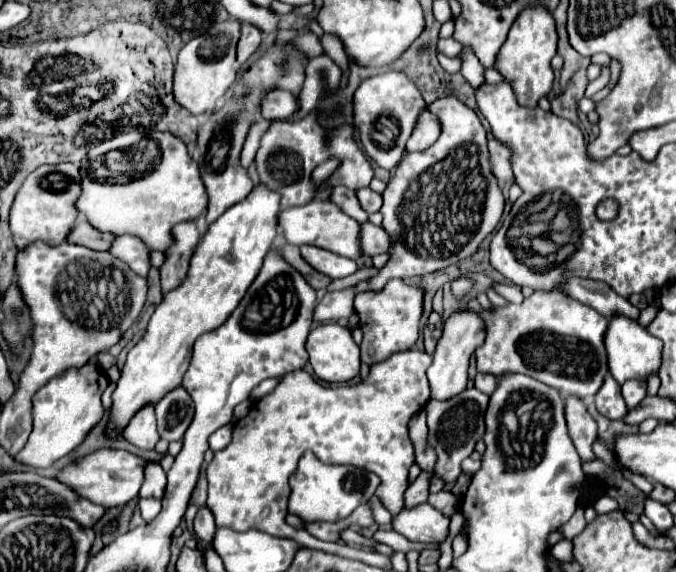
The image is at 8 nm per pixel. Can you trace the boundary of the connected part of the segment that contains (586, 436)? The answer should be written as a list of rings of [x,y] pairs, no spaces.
[[[573,396],[565,400],[565,420],[577,454],[581,456],[581,460],[591,460],[591,444],[597,440],[597,422],[585,410],[583,400]]]

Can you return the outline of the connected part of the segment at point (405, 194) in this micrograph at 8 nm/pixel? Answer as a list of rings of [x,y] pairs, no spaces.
[[[445,96],[429,104],[429,110],[437,114],[441,120],[443,132],[439,140],[423,150],[423,152],[413,152],[403,156],[399,166],[395,168],[387,190],[383,192],[383,228],[391,236],[391,260],[381,272],[357,286],[349,287],[341,292],[327,292],[315,306],[315,322],[325,322],[325,320],[339,320],[339,318],[349,318],[353,314],[353,298],[357,292],[363,290],[379,290],[383,288],[391,278],[413,278],[413,276],[425,276],[435,270],[447,268],[451,264],[457,264],[459,260],[471,256],[477,246],[485,240],[489,232],[493,232],[501,220],[503,214],[503,194],[497,186],[495,176],[491,174],[491,164],[489,164],[489,150],[487,150],[487,134],[485,128],[479,120],[479,116],[467,108],[463,102],[459,102],[455,96]]]

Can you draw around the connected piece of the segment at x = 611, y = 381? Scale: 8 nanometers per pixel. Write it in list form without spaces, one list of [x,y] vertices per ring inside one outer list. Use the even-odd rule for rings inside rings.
[[[611,374],[605,376],[603,386],[595,394],[595,402],[597,410],[609,420],[623,420],[623,416],[627,414],[627,406],[621,394],[621,384]]]

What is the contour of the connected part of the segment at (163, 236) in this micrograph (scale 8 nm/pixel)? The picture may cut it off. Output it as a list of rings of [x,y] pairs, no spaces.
[[[153,132],[153,138],[161,148],[161,158],[151,174],[127,184],[103,184],[83,176],[83,192],[77,200],[77,210],[101,232],[115,236],[133,234],[153,250],[167,250],[173,244],[171,228],[179,222],[199,218],[209,204],[209,196],[199,166],[189,156],[185,142],[169,132]]]

